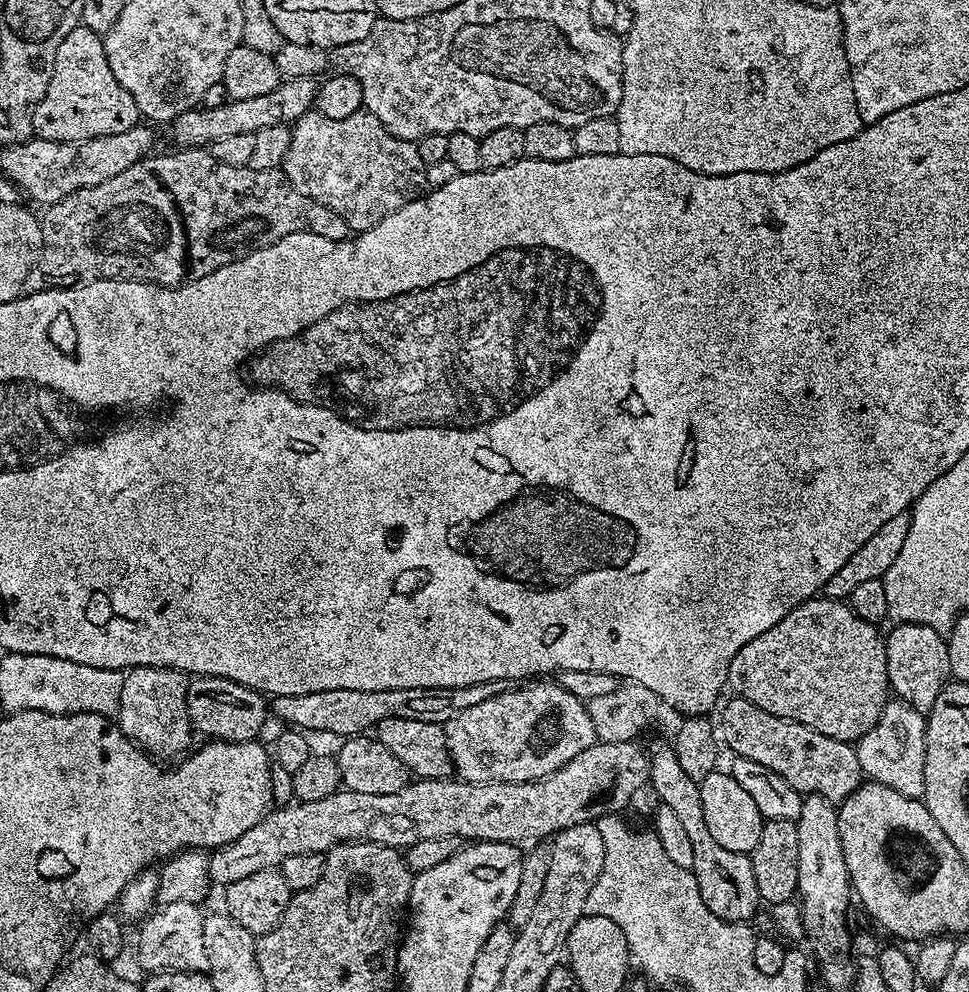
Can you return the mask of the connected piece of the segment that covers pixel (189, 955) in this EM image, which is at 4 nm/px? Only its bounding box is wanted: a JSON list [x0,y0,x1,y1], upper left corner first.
[136,898,210,973]

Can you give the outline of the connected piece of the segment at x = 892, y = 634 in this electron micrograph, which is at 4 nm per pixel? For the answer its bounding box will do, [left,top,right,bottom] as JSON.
[886,624,950,713]

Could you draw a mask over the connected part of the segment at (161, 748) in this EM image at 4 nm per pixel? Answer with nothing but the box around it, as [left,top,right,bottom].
[119,664,194,757]

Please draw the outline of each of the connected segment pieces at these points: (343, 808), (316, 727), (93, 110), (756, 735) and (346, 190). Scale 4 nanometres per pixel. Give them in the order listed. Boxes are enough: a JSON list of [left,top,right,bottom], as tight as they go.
[[208,742,650,886],[271,680,509,738],[34,27,142,142],[718,698,865,806],[282,110,426,233]]

